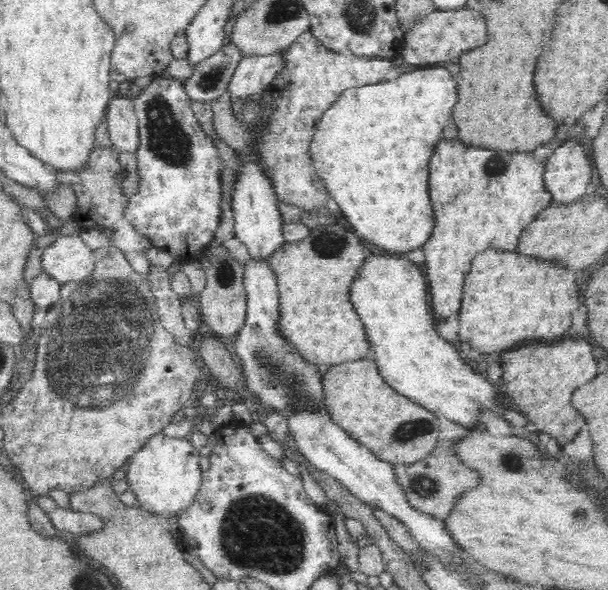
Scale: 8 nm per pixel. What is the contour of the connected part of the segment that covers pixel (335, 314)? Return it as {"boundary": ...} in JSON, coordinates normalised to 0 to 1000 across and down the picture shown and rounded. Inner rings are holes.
{"boundary":[[[544,369],[528,371],[495,408],[470,410],[442,439],[462,502],[461,556],[510,614],[554,619],[610,602],[610,578],[577,508],[577,486],[604,442],[597,407]]]}

